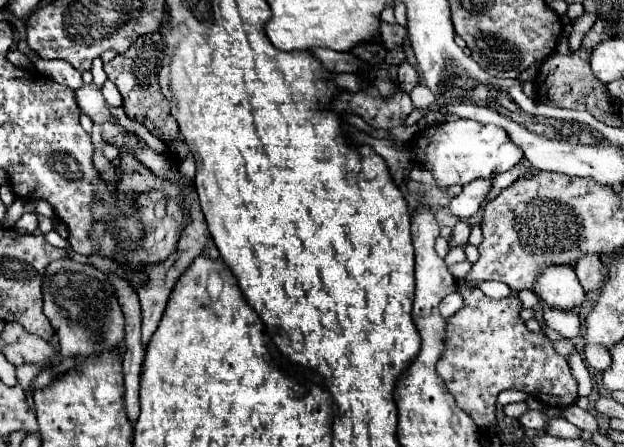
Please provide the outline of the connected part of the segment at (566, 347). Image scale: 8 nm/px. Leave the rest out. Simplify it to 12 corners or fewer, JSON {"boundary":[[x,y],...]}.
{"boundary":[[568,339],[552,341],[564,359],[570,359],[574,343]]}

